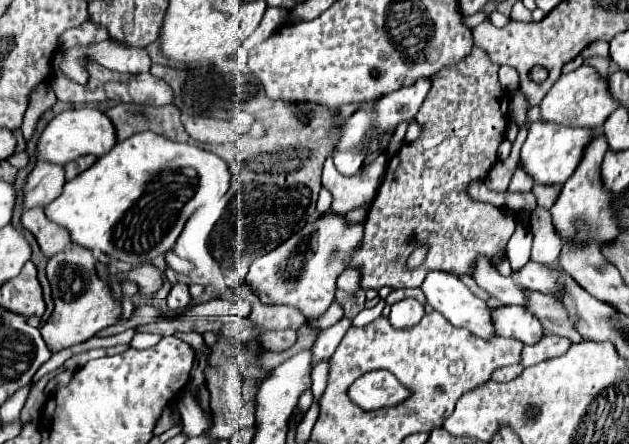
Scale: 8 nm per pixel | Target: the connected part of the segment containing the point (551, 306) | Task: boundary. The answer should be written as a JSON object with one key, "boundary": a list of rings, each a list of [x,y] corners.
{"boundary":[[[524,289],[524,297],[526,297],[526,309],[536,313],[538,321],[542,323],[544,329],[548,329],[548,333],[560,333],[564,337],[568,337],[570,341],[582,341],[582,337],[572,329],[572,323],[568,321],[568,315],[564,313],[564,309],[554,301],[554,297],[544,295],[540,291],[530,291]]]}

